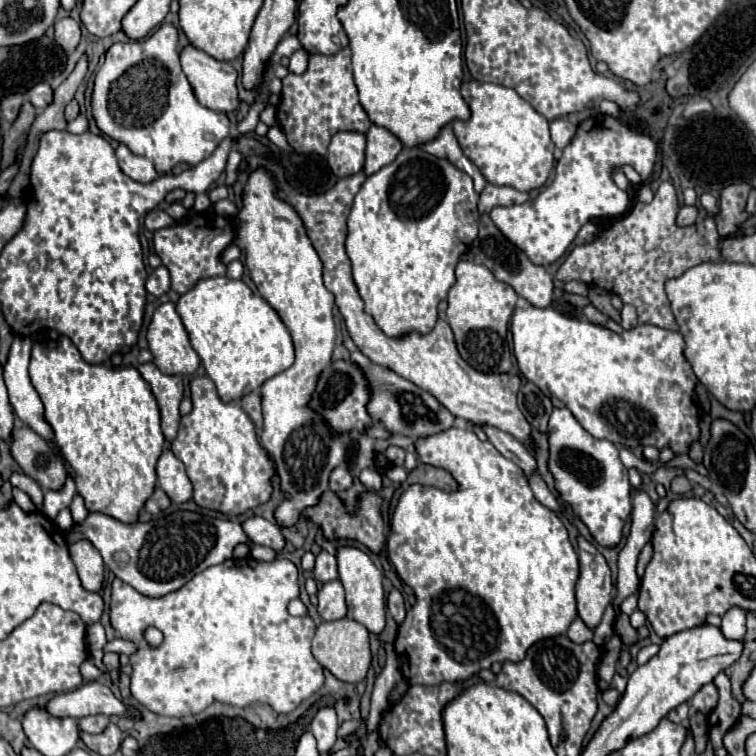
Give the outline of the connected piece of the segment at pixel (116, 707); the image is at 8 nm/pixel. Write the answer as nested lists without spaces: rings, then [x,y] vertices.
[[[92,681],[86,683],[74,691],[68,693],[60,693],[54,695],[46,707],[44,707],[52,717],[72,717],[72,719],[80,719],[86,715],[126,715],[128,707],[118,701],[110,687]]]

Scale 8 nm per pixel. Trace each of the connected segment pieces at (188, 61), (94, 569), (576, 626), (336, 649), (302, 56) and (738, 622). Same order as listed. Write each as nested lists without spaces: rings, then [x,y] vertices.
[[[188,45],[180,53],[180,65],[192,85],[196,99],[204,107],[222,113],[238,109],[238,73],[230,63],[216,61],[204,51]]]
[[[78,541],[70,547],[70,557],[78,569],[78,577],[86,591],[98,591],[104,581],[104,561],[90,541]]]
[[[576,619],[572,625],[570,625],[570,629],[568,629],[568,639],[570,641],[574,641],[574,643],[578,643],[578,645],[582,645],[582,643],[586,643],[586,641],[592,641],[592,635],[594,635],[594,631],[592,629],[588,629],[580,619]]]
[[[338,619],[332,623],[322,623],[312,639],[312,655],[316,661],[326,667],[336,679],[346,683],[360,683],[368,669],[370,669],[370,643],[368,643],[368,631],[362,627],[362,623],[352,619]]]
[[[298,49],[292,57],[290,57],[290,65],[288,69],[296,75],[302,75],[308,69],[308,53],[304,49]]]
[[[732,607],[724,617],[722,617],[722,625],[720,625],[720,631],[726,639],[732,639],[732,641],[740,641],[746,633],[746,627],[744,627],[744,619],[746,619],[746,613],[740,609],[740,607]]]

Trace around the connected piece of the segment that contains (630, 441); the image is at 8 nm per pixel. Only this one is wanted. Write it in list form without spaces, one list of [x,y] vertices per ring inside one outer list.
[[[528,307],[528,309],[516,309],[512,315],[512,343],[514,343],[514,355],[518,361],[518,367],[522,371],[522,375],[532,381],[534,385],[540,387],[540,391],[544,395],[548,395],[554,403],[554,407],[568,407],[572,411],[572,415],[580,421],[580,425],[594,435],[596,439],[608,439],[612,443],[620,443],[624,447],[636,449],[636,447],[644,447],[644,445],[652,445],[658,451],[662,451],[664,447],[670,447],[674,453],[688,453],[690,445],[694,441],[700,439],[700,425],[698,425],[698,415],[700,415],[700,403],[698,403],[698,395],[696,395],[696,375],[692,373],[692,367],[688,365],[688,361],[684,359],[684,339],[678,331],[668,331],[668,329],[660,329],[656,325],[638,325],[630,331],[624,333],[614,333],[606,327],[594,325],[586,319],[574,319],[574,317],[564,317],[560,315],[556,309],[548,307],[548,309],[538,309],[538,307]]]

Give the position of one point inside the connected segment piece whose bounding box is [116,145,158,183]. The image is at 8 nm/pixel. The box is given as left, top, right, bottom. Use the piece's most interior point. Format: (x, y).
(137, 168)

